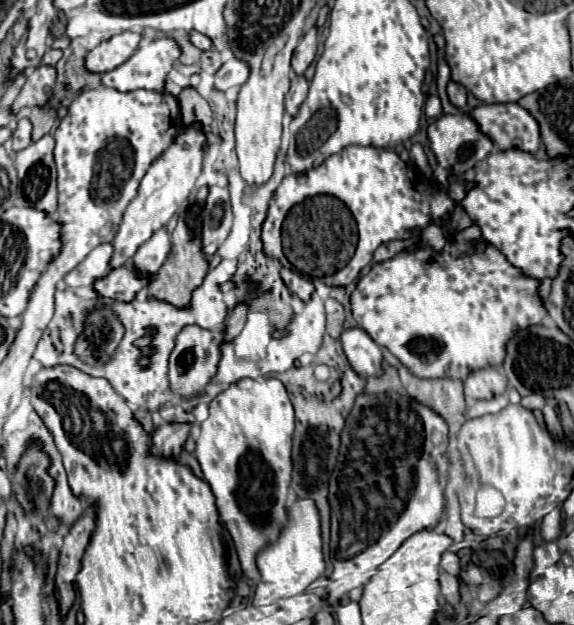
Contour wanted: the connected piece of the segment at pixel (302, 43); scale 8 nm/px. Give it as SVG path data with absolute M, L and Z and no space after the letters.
M311 27L305 31L305 35L299 39L299 45L293 51L291 67L297 75L305 73L309 63L315 59L315 51L317 51L317 27Z

